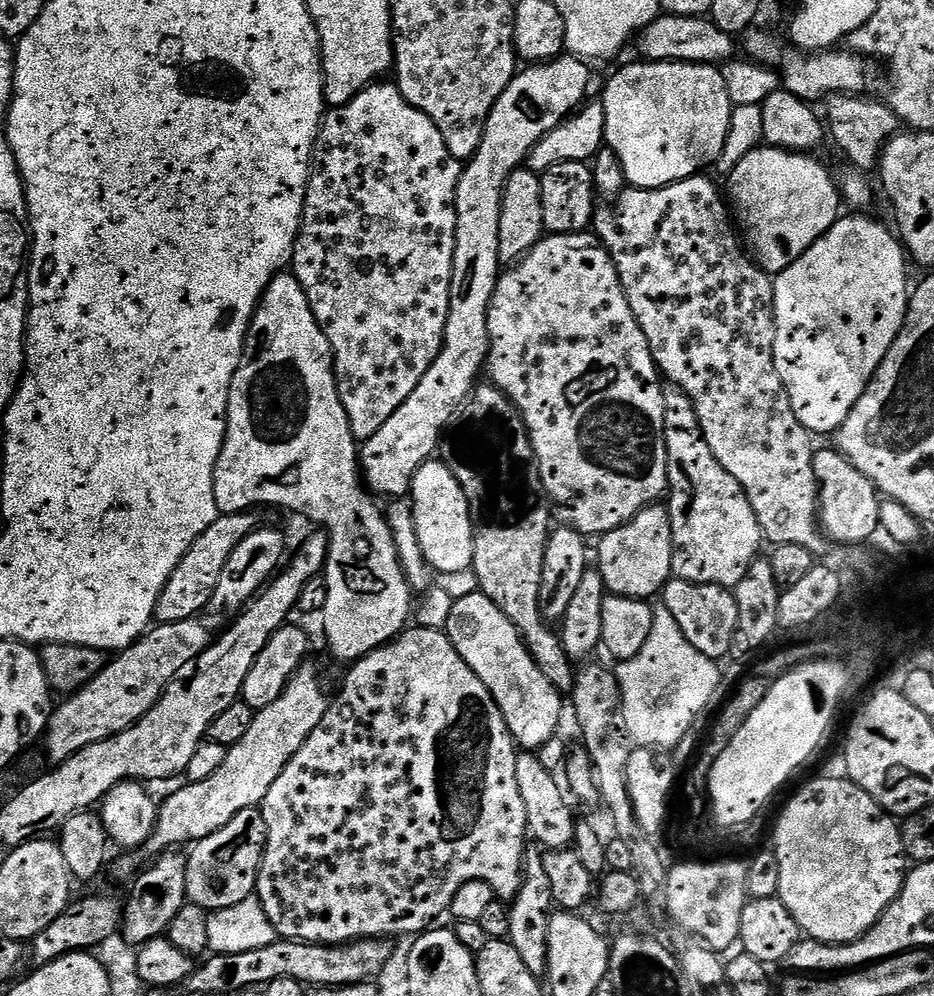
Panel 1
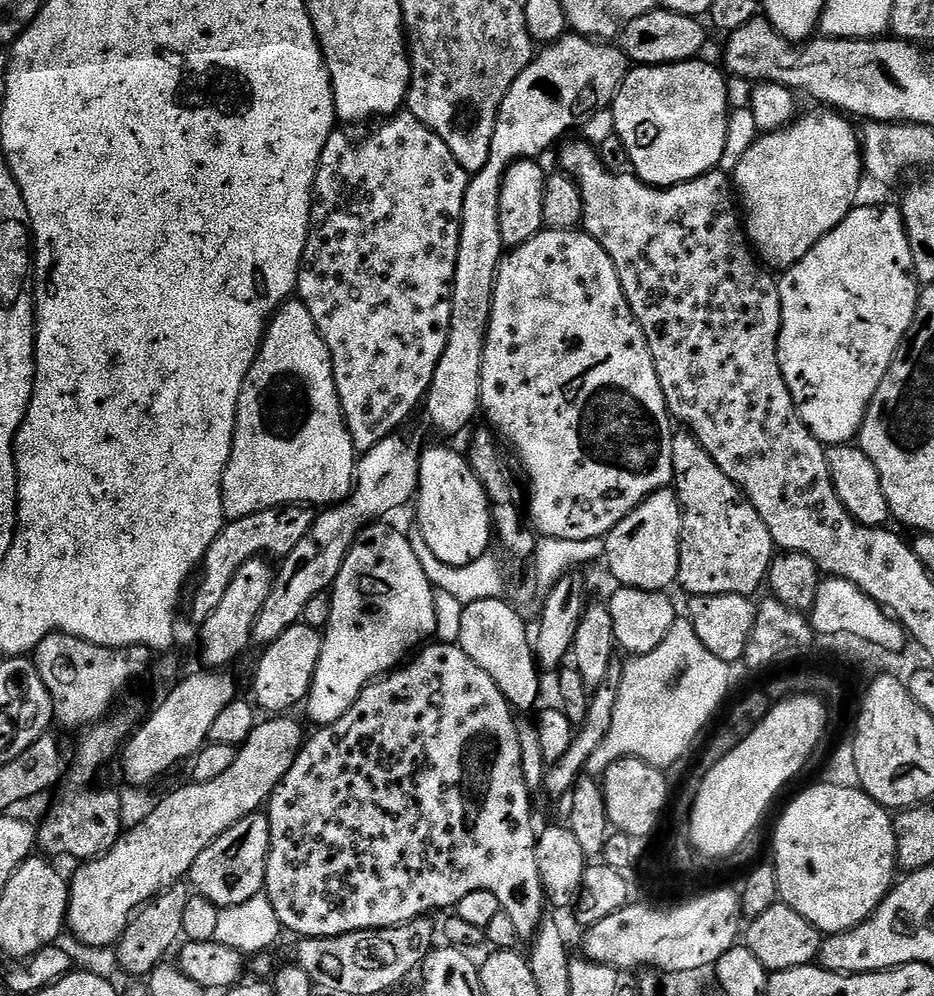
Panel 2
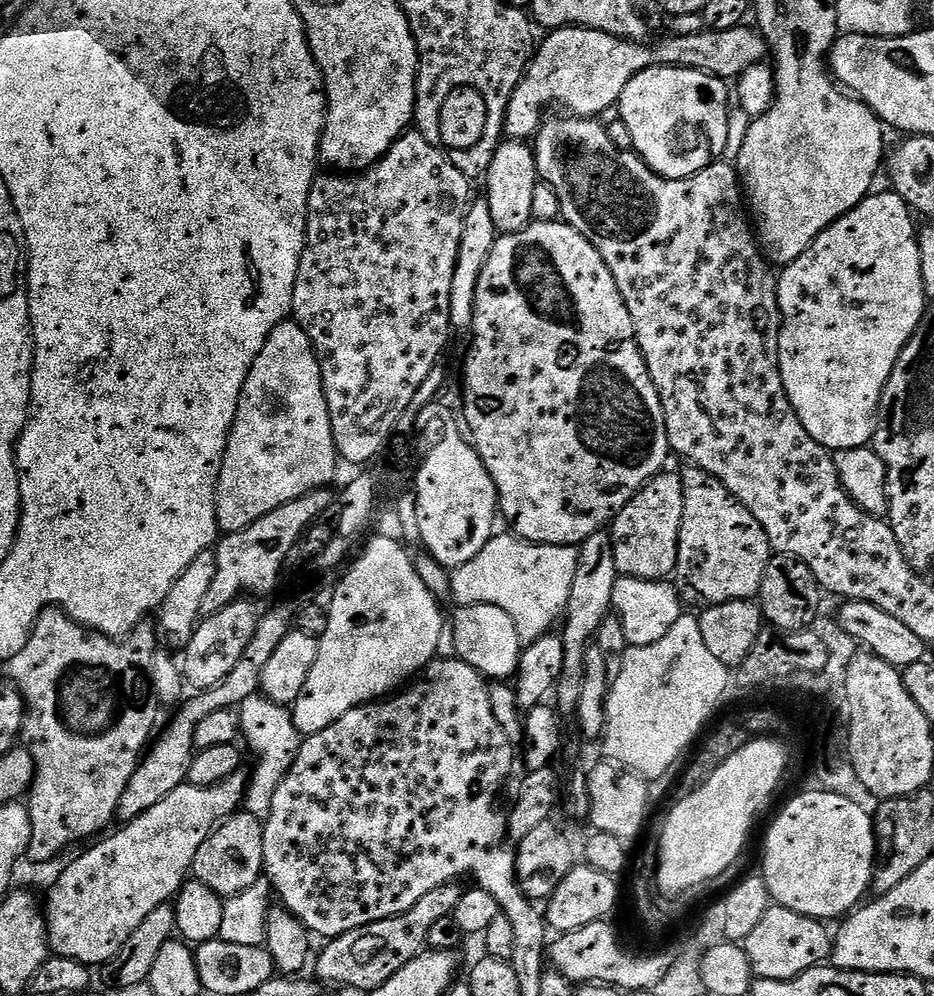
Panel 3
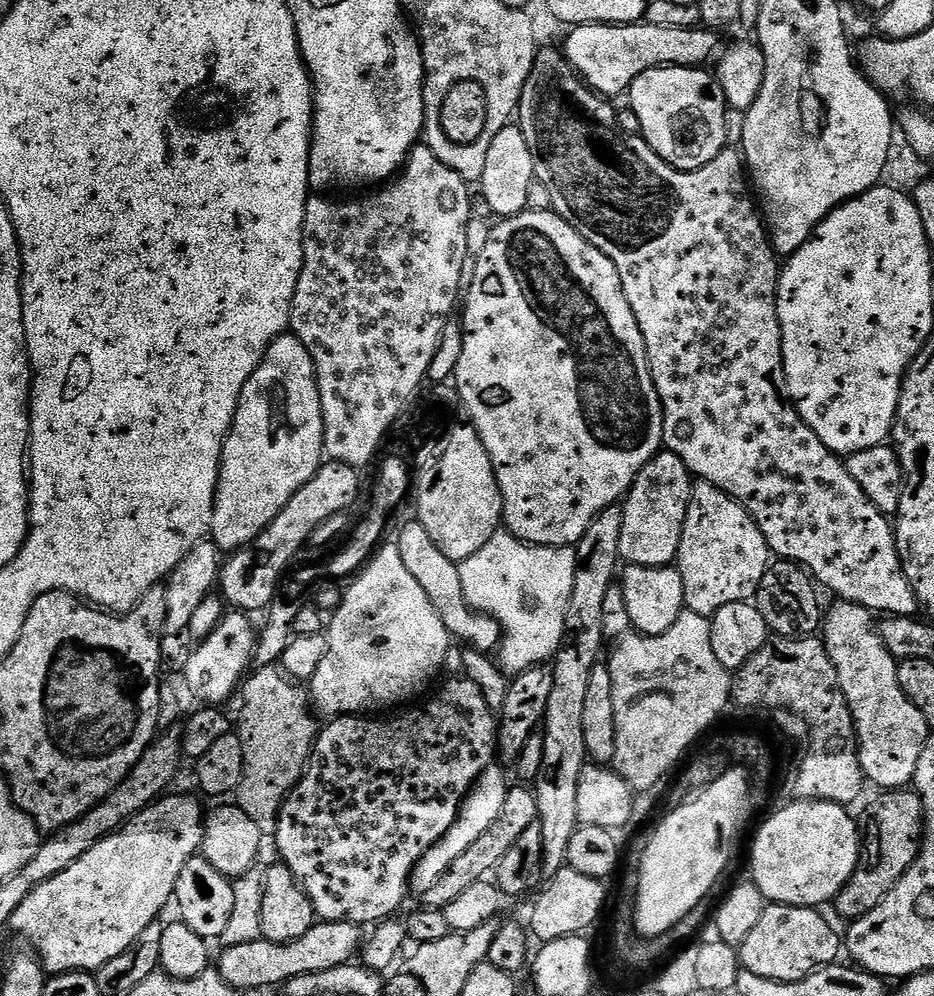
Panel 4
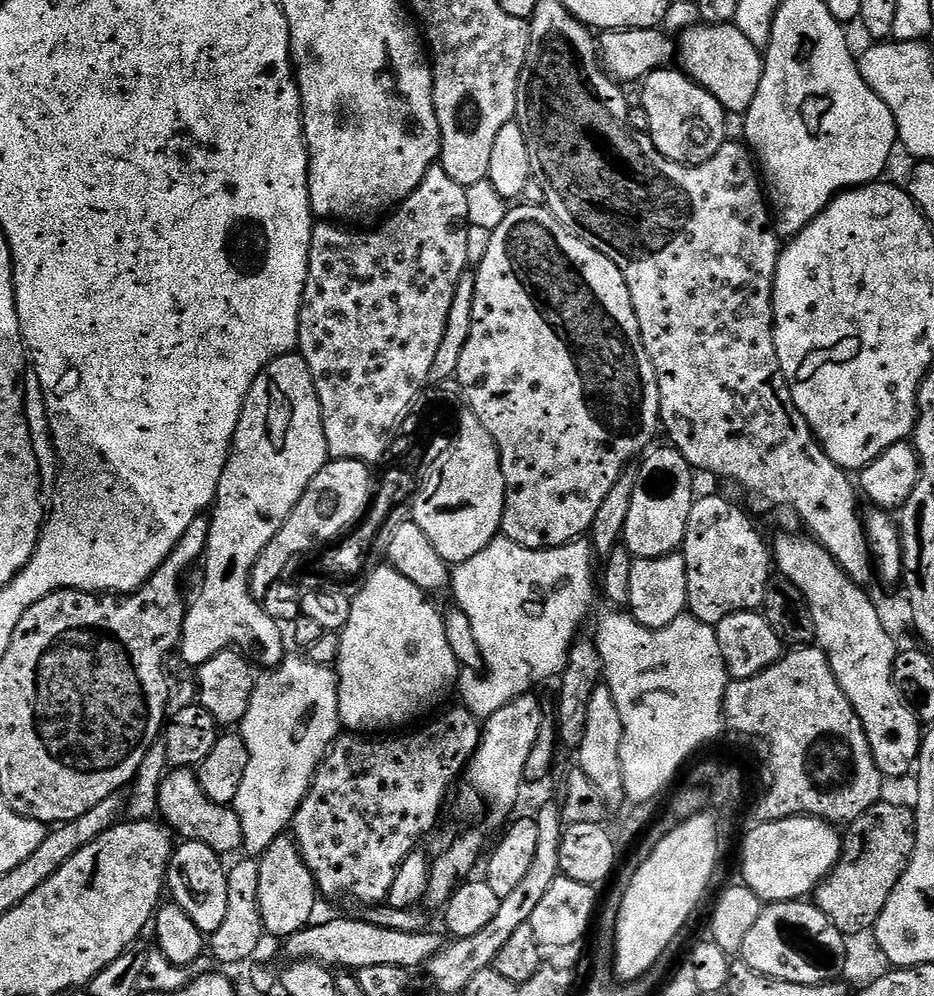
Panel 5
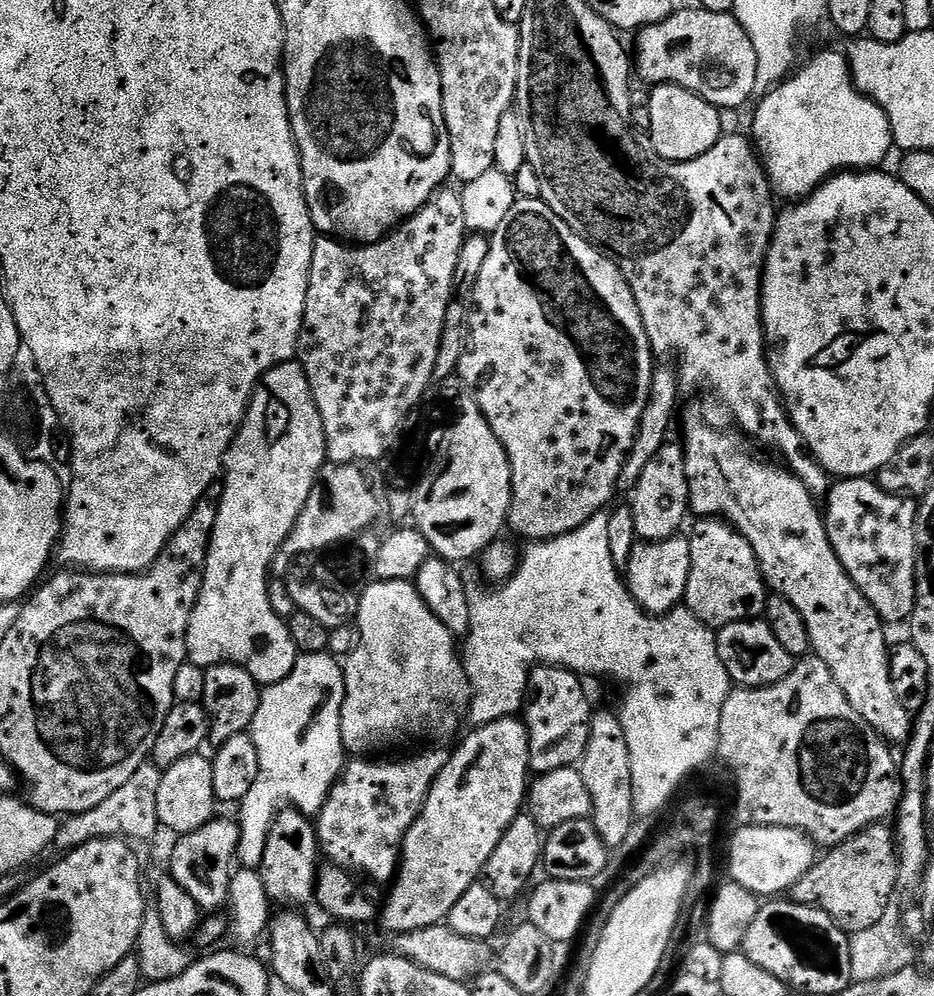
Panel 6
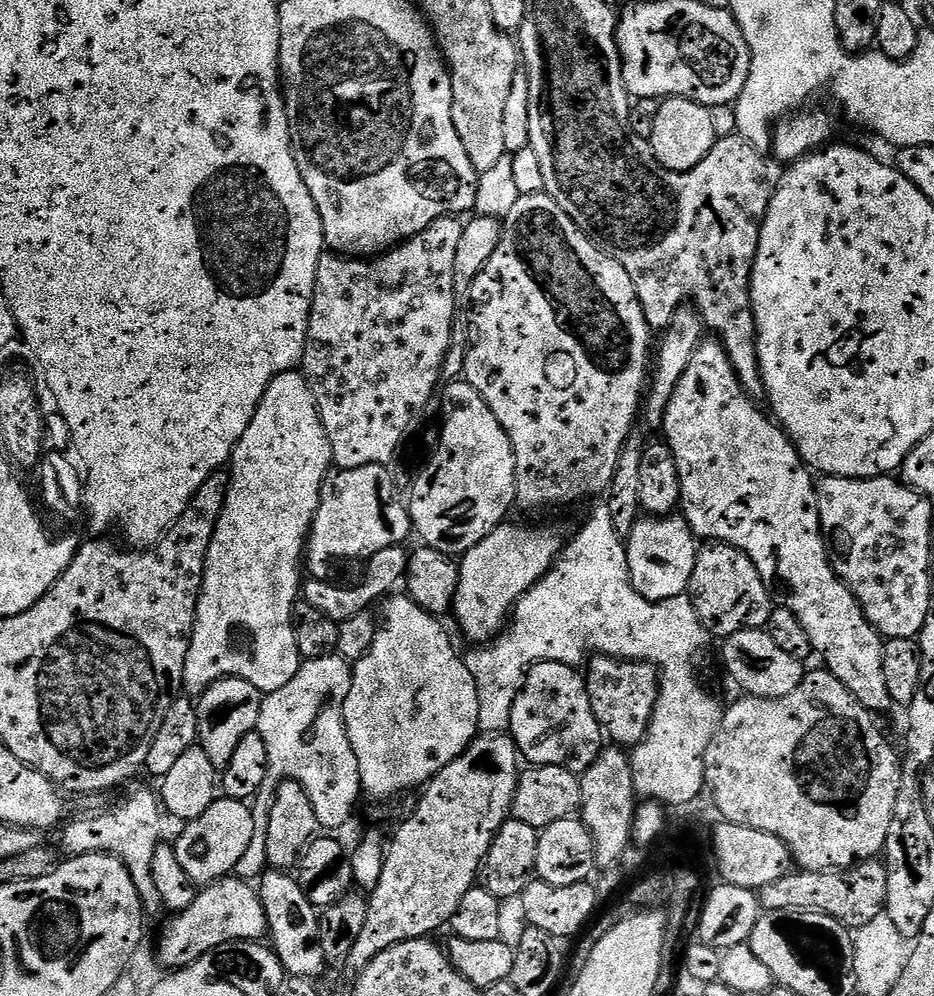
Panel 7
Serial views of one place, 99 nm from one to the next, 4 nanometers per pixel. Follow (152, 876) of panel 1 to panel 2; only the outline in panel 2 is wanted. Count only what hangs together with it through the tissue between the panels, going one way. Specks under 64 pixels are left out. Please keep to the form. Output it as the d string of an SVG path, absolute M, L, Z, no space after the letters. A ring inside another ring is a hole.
M181 882L166 888L152 897L148 903L136 909L132 921L120 935L114 945L116 964L128 976L146 978L162 963L168 951L177 947L182 936L182 910L190 898L190 888L187 883Z

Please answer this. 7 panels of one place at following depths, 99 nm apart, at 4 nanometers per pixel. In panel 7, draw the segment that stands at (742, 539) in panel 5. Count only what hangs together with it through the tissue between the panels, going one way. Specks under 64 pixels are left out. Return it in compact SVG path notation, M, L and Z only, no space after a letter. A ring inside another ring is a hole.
M708 542L697 551L694 574L686 594L694 602L694 610L712 638L738 634L738 630L747 628L764 628L774 607L773 593L762 582L754 562L750 562L745 552L729 544Z

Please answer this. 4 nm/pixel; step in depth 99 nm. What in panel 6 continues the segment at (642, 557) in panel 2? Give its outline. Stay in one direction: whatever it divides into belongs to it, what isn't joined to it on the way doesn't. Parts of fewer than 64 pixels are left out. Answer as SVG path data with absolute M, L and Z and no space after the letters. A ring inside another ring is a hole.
M669 442L654 454L654 459L642 470L636 489L630 493L630 507L634 514L636 535L641 541L669 540L681 531L684 519L689 519L690 486L686 474L686 458L679 443Z

